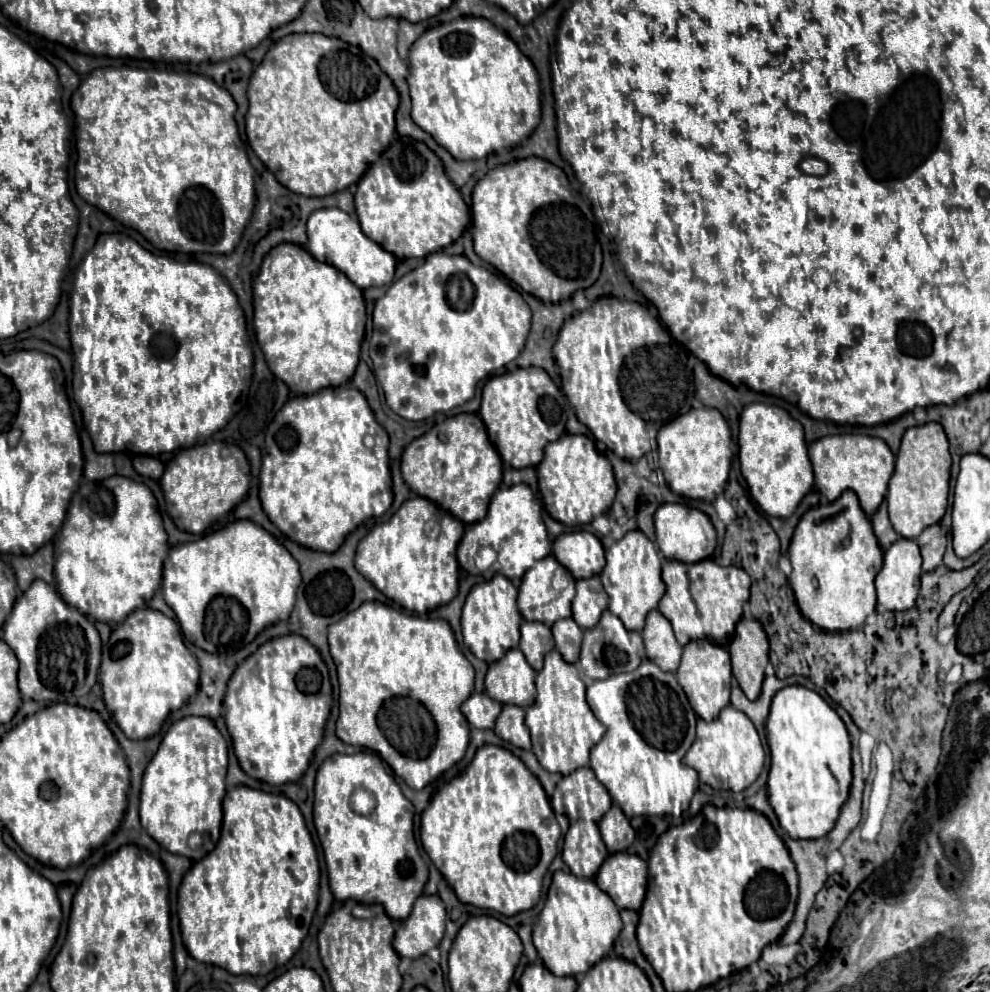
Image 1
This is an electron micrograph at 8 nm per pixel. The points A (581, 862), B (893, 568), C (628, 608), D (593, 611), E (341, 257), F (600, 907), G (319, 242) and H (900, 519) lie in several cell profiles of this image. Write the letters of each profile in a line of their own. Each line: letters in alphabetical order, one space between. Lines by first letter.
A
B
C
D
E G
F
H

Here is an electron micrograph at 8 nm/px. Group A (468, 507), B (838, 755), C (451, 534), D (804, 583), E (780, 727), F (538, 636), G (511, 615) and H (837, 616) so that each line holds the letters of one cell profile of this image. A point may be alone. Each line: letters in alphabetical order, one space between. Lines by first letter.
A
B E
C
D H
F
G

